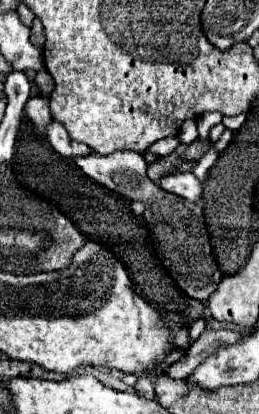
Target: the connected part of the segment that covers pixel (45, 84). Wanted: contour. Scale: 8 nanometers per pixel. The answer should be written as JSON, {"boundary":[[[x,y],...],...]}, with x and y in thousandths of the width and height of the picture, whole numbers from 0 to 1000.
{"boundary":[[[154,171],[154,176],[139,181],[139,205],[147,205],[147,215],[154,215],[162,229],[193,234],[193,225],[201,225],[201,215],[208,215],[208,196],[201,196],[201,186],[193,186],[185,171]]]}

